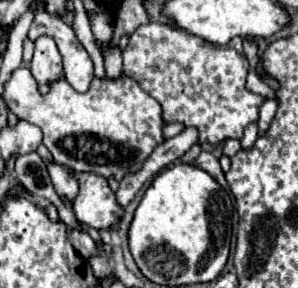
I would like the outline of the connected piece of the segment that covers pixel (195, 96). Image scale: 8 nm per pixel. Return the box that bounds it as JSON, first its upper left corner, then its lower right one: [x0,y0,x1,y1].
[123,23,265,145]

